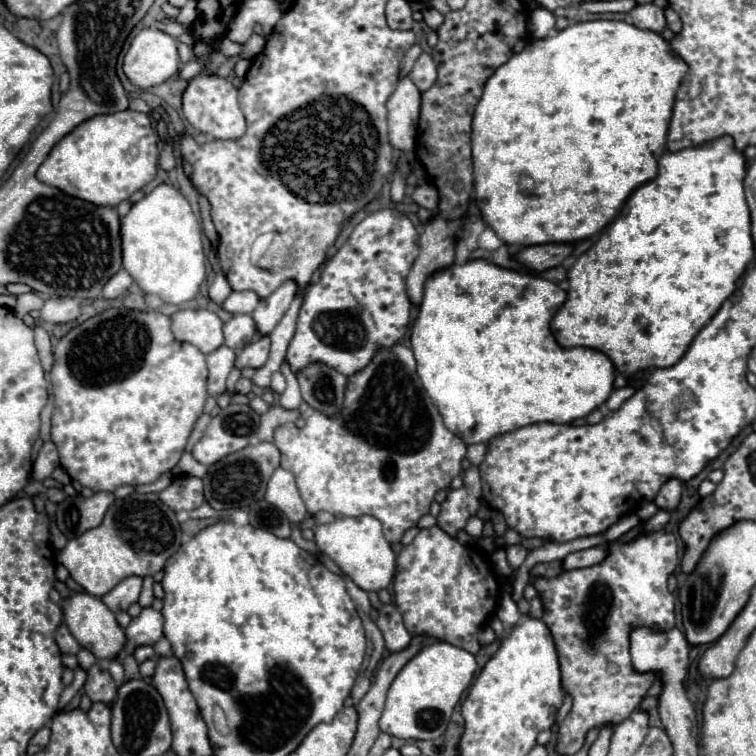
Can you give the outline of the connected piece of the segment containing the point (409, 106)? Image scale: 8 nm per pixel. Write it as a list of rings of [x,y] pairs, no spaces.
[[[409,77],[399,79],[397,89],[387,99],[389,141],[395,149],[409,153],[415,149],[421,93]]]

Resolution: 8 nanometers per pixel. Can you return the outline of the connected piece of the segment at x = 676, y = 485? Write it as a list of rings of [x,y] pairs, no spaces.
[[[671,477],[667,483],[663,483],[663,487],[659,489],[657,497],[655,497],[655,505],[661,509],[675,509],[681,497],[681,481]]]

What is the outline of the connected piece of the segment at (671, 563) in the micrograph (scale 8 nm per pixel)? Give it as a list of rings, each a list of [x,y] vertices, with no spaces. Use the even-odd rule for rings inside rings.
[[[651,531],[651,533],[639,533],[633,541],[621,543],[613,541],[609,545],[607,557],[603,563],[597,563],[595,567],[585,569],[573,569],[557,575],[555,579],[539,579],[535,583],[535,589],[541,595],[543,601],[543,621],[547,623],[555,647],[559,653],[561,663],[561,683],[563,689],[573,697],[573,707],[565,721],[559,725],[557,731],[557,753],[559,755],[575,755],[583,743],[585,735],[591,727],[603,727],[605,723],[617,725],[625,717],[629,717],[641,699],[645,697],[647,689],[655,681],[653,673],[637,673],[631,667],[629,657],[629,631],[635,625],[655,627],[655,629],[671,629],[675,627],[675,599],[667,591],[667,577],[677,567],[677,541],[673,533],[667,531]]]

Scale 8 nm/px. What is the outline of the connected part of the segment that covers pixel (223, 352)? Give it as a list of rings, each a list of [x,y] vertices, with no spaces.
[[[225,345],[207,355],[207,367],[209,367],[207,391],[209,391],[209,395],[215,397],[225,391],[225,379],[227,379],[229,371],[233,369],[233,363],[235,363],[235,351]]]

